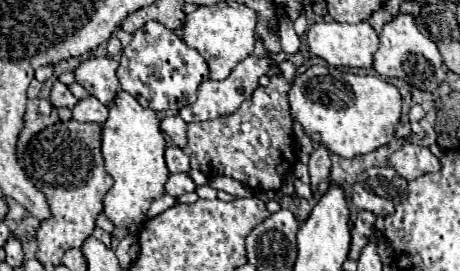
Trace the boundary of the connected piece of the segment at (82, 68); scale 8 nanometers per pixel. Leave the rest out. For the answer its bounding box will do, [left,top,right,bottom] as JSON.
[76,58,122,106]

